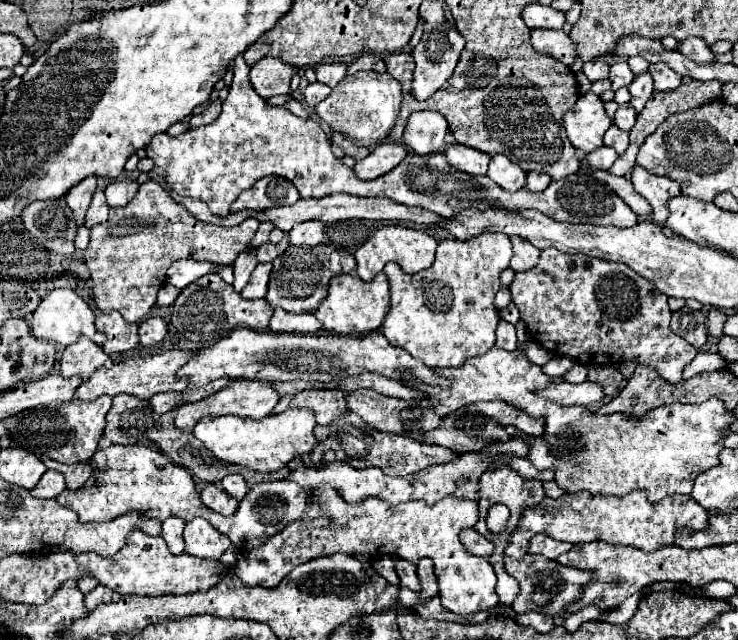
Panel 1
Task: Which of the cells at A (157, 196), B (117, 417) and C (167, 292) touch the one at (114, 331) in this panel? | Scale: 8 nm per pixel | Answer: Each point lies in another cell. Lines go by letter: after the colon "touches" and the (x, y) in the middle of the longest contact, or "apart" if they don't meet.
A: touches (120, 315)
B: apart
C: apart

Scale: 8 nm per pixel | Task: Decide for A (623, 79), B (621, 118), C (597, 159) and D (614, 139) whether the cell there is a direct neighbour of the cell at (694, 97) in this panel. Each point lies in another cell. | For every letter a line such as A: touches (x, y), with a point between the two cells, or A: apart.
A: apart
B: touches (634, 124)
C: touches (613, 163)
D: touches (627, 145)

